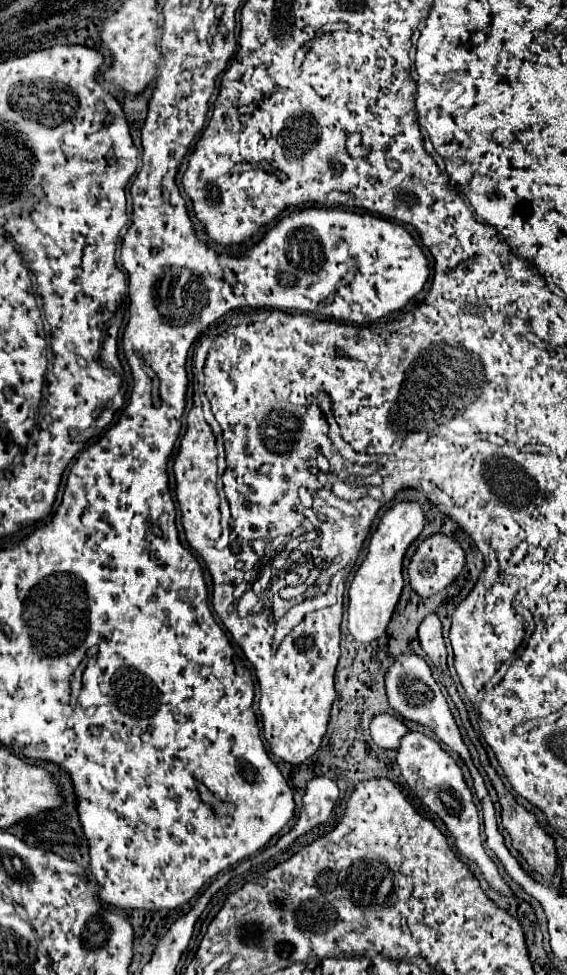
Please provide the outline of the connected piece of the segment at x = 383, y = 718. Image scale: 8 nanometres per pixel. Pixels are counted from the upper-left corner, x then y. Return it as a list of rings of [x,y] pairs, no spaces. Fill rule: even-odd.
[[[377,715],[371,721],[371,739],[375,741],[377,747],[397,751],[399,743],[407,735],[407,727],[401,719],[391,717],[391,715]]]

